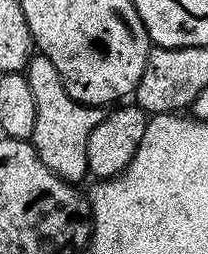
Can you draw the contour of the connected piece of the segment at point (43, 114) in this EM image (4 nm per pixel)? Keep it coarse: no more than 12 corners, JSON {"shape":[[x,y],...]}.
{"shape":[[49,57],[25,74],[37,121],[29,142],[72,185],[88,174],[104,108],[69,97]]}

